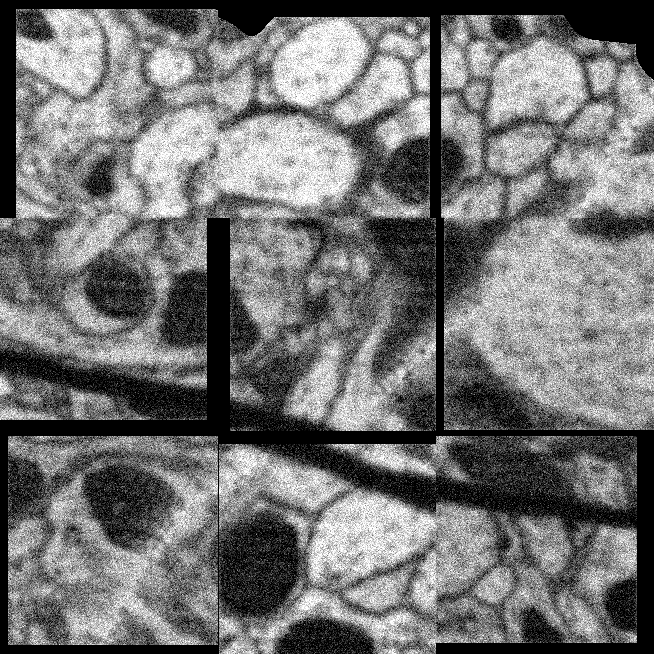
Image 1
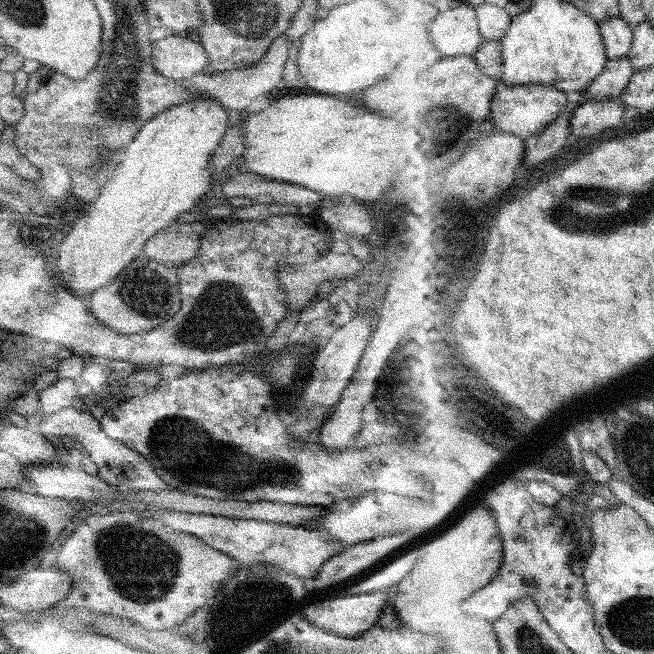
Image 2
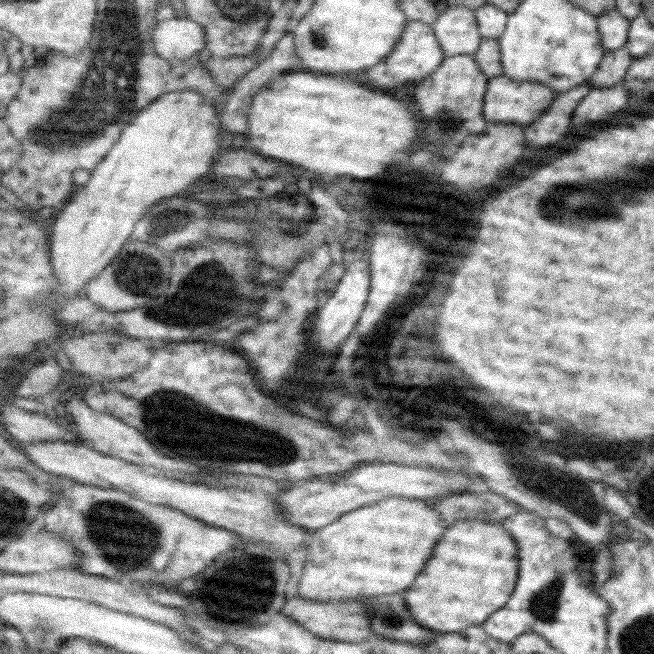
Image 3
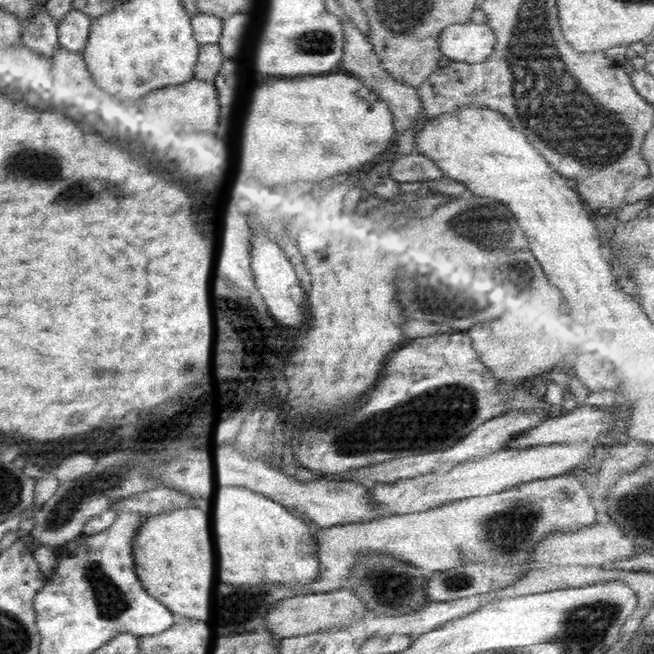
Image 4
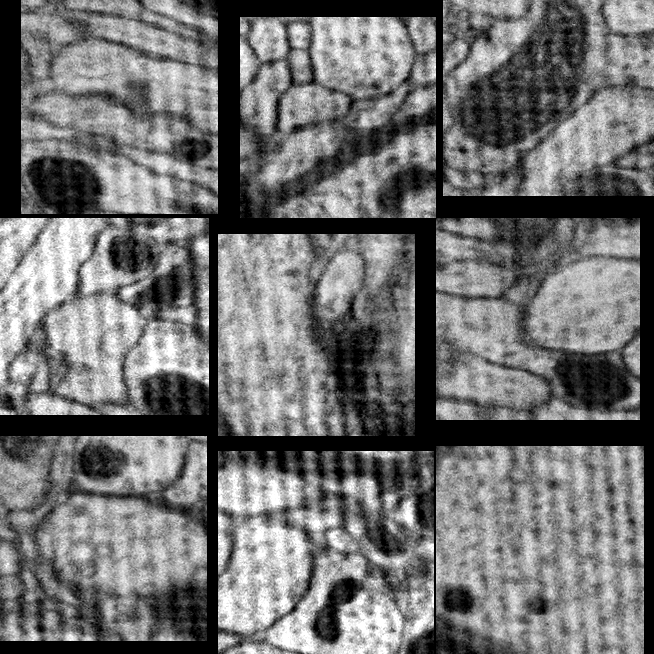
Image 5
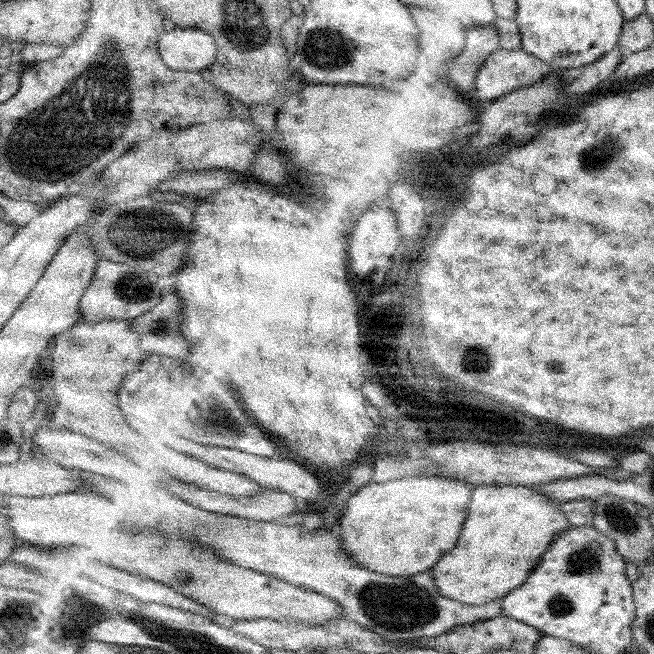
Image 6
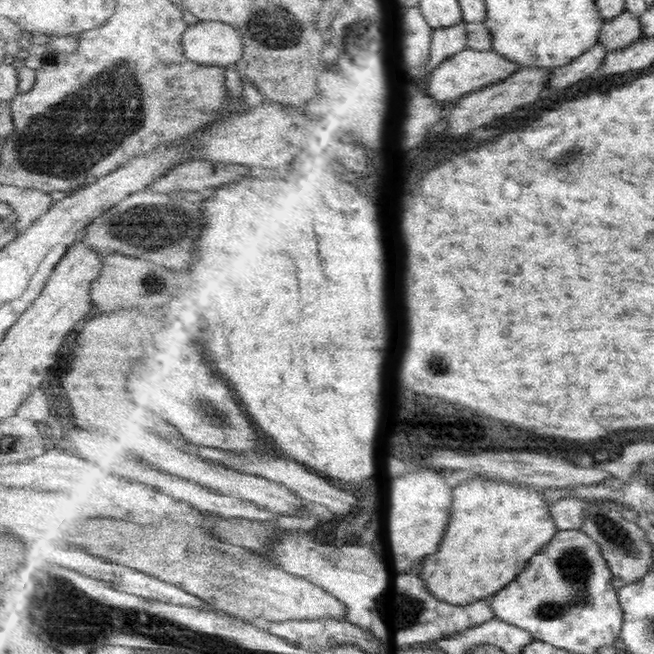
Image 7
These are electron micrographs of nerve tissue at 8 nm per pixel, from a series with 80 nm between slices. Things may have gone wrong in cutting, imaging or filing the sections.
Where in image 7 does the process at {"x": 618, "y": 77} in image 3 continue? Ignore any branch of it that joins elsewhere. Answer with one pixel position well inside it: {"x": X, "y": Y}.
{"x": 620, "y": 33}

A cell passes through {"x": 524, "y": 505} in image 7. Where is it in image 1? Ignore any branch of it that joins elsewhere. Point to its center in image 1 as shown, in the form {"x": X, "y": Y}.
{"x": 458, "y": 539}

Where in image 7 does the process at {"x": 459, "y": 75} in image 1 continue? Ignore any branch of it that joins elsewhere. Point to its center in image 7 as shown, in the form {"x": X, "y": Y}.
{"x": 442, "y": 7}

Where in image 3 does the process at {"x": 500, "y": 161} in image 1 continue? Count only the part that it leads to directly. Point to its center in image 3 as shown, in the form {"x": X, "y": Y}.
{"x": 521, "y": 103}

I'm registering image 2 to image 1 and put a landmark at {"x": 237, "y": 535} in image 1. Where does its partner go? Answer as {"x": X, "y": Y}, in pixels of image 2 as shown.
{"x": 235, "y": 590}

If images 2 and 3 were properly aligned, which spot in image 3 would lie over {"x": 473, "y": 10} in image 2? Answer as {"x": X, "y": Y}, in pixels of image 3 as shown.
{"x": 470, "y": 13}

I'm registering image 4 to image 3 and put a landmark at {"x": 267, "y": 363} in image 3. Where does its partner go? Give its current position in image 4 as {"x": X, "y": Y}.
{"x": 357, "y": 356}

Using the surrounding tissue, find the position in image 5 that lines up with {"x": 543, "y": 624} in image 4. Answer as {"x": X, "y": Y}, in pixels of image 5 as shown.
{"x": 108, "y": 190}

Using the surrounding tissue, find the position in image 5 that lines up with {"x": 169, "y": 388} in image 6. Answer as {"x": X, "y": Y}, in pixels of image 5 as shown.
{"x": 164, "y": 353}

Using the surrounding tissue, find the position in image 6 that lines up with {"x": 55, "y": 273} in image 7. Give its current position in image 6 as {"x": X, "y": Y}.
{"x": 43, "y": 277}

